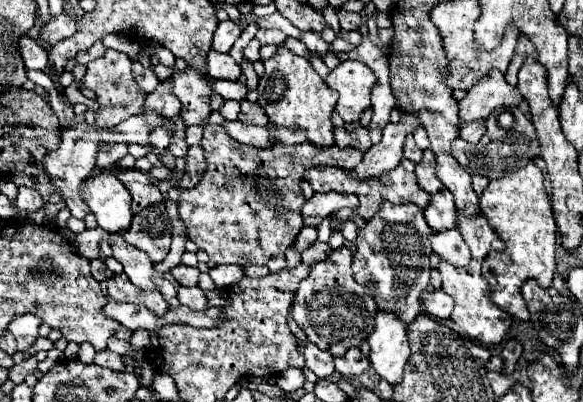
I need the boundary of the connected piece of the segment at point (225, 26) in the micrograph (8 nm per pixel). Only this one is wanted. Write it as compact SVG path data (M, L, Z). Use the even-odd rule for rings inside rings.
M227 20L227 22L219 22L217 30L215 30L215 36L213 36L213 50L215 52L229 52L233 42L239 38L241 34L241 28L239 24Z

